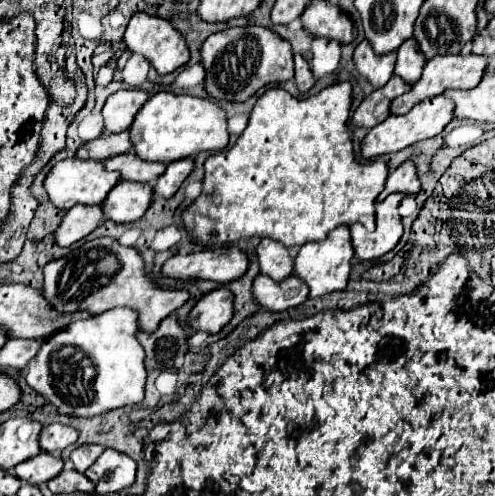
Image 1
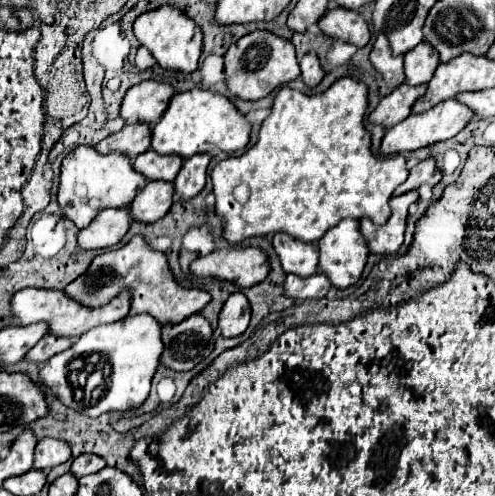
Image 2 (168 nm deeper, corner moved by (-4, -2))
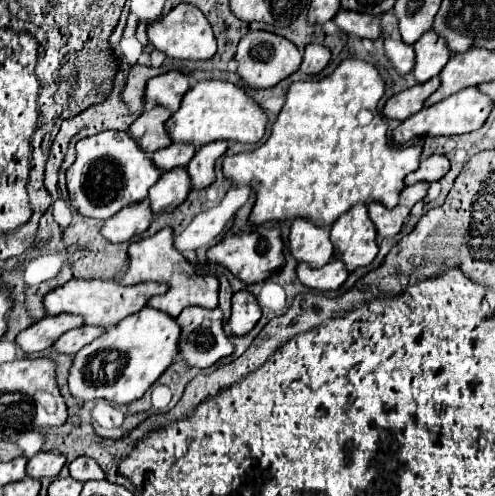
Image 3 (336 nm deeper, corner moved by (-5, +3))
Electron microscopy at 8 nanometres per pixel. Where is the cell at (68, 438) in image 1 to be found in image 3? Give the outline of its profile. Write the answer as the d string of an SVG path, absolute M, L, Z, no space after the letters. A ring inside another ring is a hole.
M38 452L28 460L26 474L32 478L44 478L44 476L58 476L62 466L66 464L66 456L60 452Z

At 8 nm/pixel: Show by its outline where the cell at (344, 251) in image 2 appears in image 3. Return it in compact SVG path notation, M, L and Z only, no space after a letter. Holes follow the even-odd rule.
M356 204L344 212L332 224L330 240L334 244L334 256L346 264L348 272L368 266L378 254L378 242L366 204Z

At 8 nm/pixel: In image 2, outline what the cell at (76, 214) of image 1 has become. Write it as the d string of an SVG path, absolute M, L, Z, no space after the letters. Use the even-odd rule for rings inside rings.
M129 207L123 209L105 209L97 219L79 233L79 245L83 249L105 249L117 245L127 233L133 217Z

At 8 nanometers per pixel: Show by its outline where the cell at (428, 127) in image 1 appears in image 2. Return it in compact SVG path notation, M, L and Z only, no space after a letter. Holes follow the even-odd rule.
M457 99L441 101L439 105L431 107L425 113L411 113L405 121L397 123L395 127L391 127L385 133L383 143L381 143L381 153L395 155L395 153L403 153L403 151L415 151L415 149L421 149L421 147L427 147L427 145L433 145L439 141L447 141L447 139L455 137L461 129L465 129L467 123L473 119L473 115L475 113L467 105L459 103Z

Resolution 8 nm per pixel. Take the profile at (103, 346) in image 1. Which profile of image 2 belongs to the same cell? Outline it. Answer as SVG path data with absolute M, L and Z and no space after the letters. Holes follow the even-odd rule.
M149 313L129 315L117 323L101 325L81 335L69 351L49 359L39 377L63 405L83 415L99 417L109 411L137 409L145 403L161 353L161 323Z

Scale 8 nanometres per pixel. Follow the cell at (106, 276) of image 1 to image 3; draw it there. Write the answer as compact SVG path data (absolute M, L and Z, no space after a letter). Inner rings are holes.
M162 228L154 236L140 238L128 248L128 268L116 278L120 284L134 282L166 282L168 290L162 296L150 298L148 306L156 310L164 310L172 318L176 318L188 306L216 308L218 306L218 280L216 276L200 276L192 270L186 258L172 246L172 228Z

